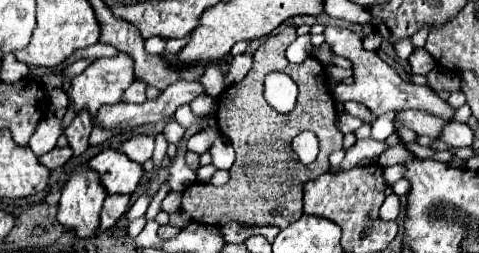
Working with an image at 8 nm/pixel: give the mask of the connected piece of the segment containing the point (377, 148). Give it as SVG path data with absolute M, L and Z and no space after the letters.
M364 139L364 141L356 141L356 145L352 145L346 151L342 163L338 167L331 167L329 172L346 171L354 167L360 159L378 159L384 151L388 149L388 145L384 141L374 141L374 139Z

